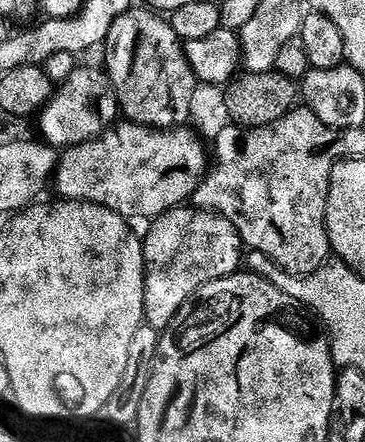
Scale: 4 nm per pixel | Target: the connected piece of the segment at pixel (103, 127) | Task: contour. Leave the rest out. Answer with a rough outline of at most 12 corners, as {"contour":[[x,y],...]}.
{"contour":[[75,71],[40,111],[40,137],[68,148],[118,121],[108,75]]}

